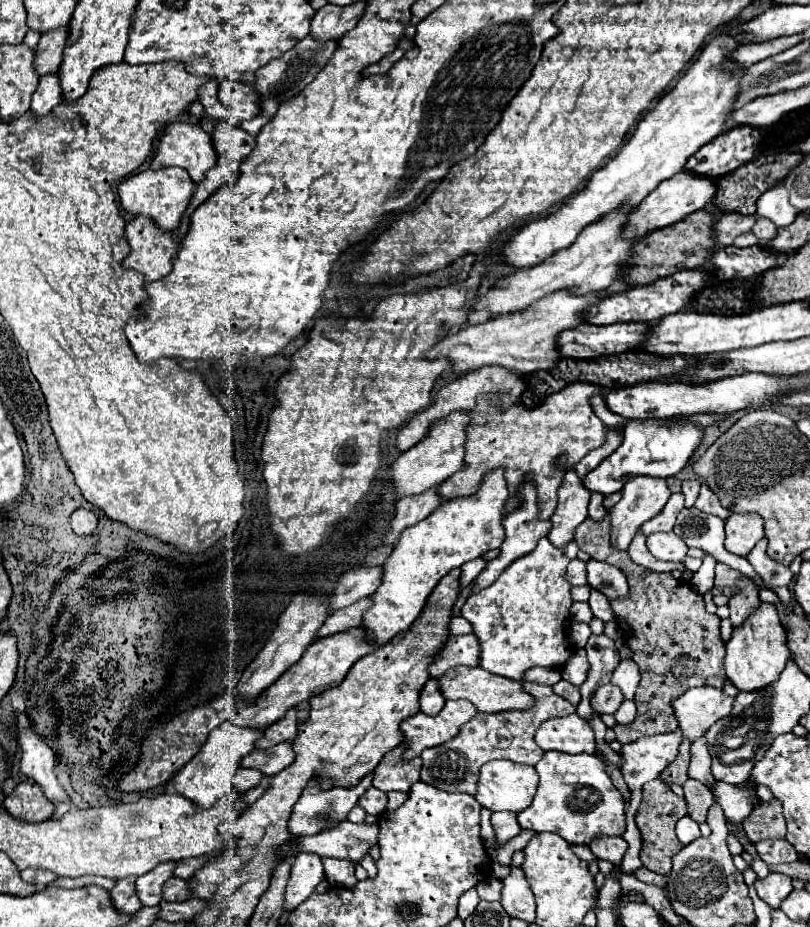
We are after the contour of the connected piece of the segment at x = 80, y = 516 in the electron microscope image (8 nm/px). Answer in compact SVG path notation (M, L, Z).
M78 508L72 512L70 516L72 520L72 530L80 536L86 536L86 534L94 534L96 532L96 524L98 524L98 518L94 512L90 510L84 510L84 508Z

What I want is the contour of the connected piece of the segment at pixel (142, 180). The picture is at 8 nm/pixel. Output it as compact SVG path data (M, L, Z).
M164 168L164 170L142 170L134 176L128 176L120 186L118 186L118 196L120 204L126 212L132 216L146 216L150 218L158 228L176 232L180 228L182 216L190 206L192 194L194 194L196 184L190 180L188 172L184 168Z

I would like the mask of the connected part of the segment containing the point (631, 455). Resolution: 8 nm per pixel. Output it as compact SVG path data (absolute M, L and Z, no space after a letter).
M670 418L670 420L630 420L626 422L622 444L598 464L592 472L586 474L584 486L588 490L600 492L604 496L622 490L628 476L656 476L670 478L676 476L692 458L696 448L702 444L704 430L690 422L688 418Z

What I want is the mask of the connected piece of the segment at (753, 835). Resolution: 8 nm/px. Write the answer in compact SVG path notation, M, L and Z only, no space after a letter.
M772 798L772 802L760 802L752 814L744 820L744 830L752 842L766 838L786 838L786 824L782 816L782 804Z

